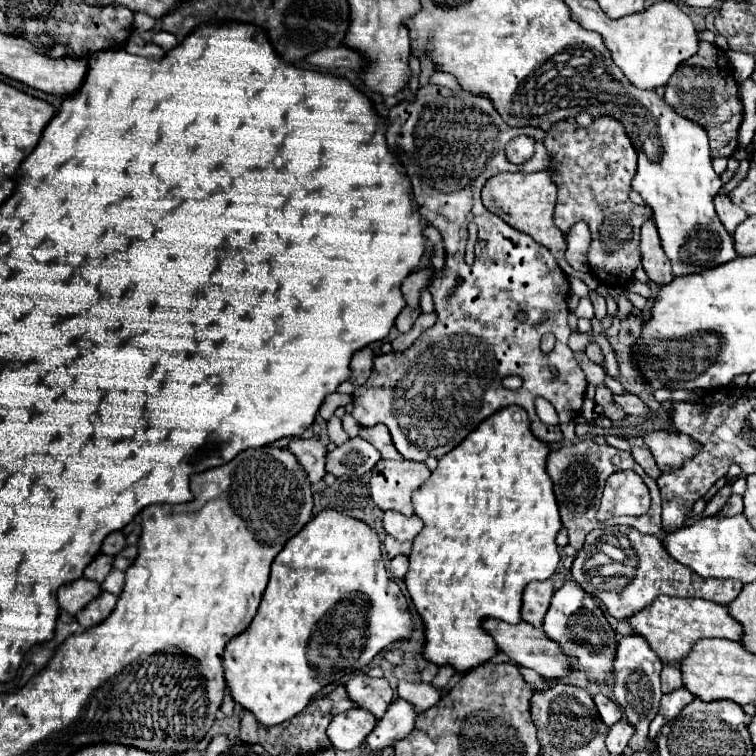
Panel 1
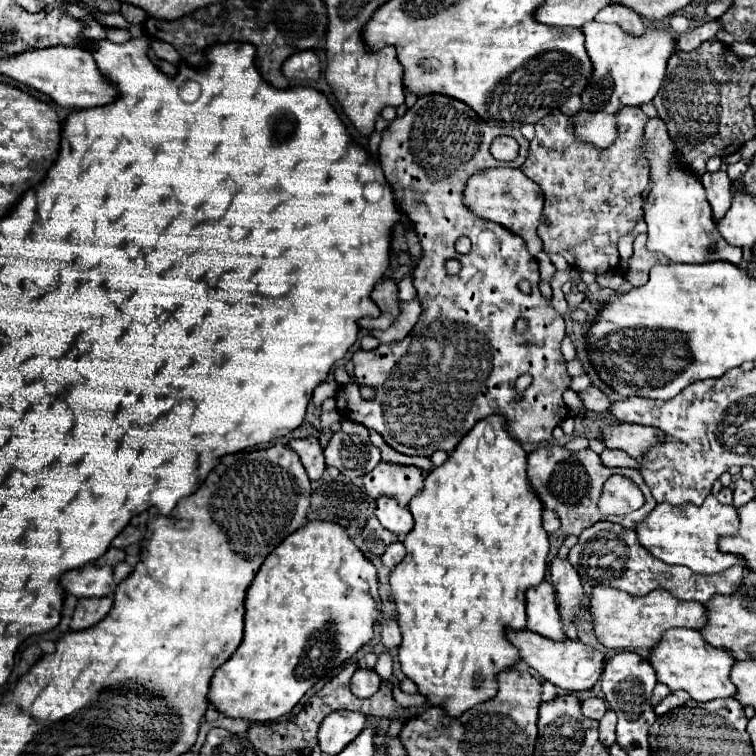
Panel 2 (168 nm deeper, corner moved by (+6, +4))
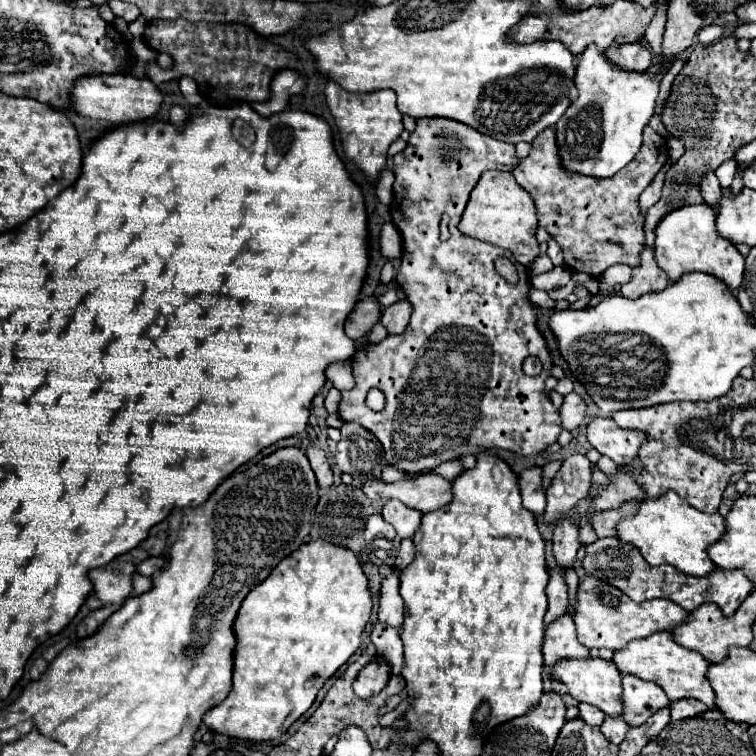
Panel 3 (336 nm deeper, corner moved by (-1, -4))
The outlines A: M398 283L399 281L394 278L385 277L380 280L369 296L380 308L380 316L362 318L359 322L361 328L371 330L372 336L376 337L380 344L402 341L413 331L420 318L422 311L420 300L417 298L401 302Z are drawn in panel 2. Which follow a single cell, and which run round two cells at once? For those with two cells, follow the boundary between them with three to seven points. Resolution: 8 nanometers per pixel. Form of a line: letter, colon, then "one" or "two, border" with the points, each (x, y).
A: two, border (401, 302), (400, 312), (388, 328), (371, 330)

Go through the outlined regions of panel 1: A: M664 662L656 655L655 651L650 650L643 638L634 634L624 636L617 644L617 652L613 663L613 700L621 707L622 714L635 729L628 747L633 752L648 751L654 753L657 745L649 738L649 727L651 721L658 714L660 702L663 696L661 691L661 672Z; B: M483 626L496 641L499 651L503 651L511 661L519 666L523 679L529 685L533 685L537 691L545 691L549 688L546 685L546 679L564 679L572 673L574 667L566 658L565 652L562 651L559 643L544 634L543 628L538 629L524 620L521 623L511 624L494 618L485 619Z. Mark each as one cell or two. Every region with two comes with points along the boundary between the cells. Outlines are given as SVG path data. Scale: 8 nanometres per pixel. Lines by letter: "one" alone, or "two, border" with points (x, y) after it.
A: one
B: two, border (519, 667), (524, 666), (535, 670), (545, 680)

